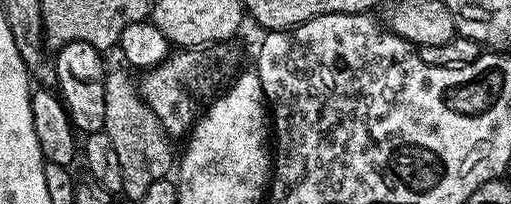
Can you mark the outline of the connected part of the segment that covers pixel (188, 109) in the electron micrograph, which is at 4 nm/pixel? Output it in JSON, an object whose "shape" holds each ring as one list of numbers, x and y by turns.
{"shape":[[226,42,209,45,203,49,184,48,171,51,165,60,154,68,145,69,137,81,138,93,148,102,152,114,160,118,163,130,171,138,185,137,194,127,204,105,213,100,238,75,238,52]]}

